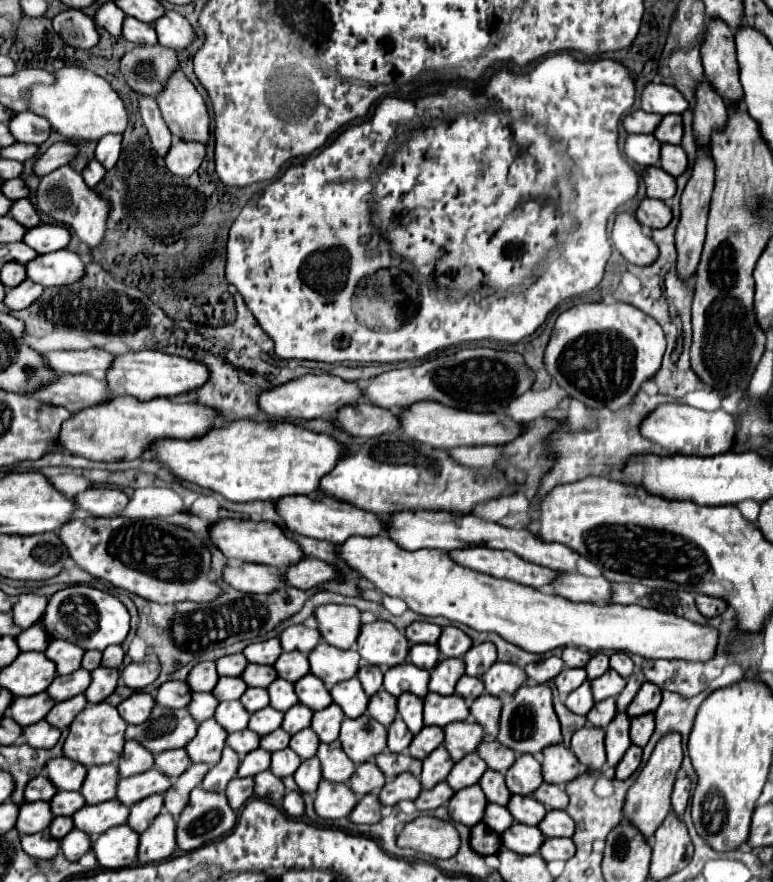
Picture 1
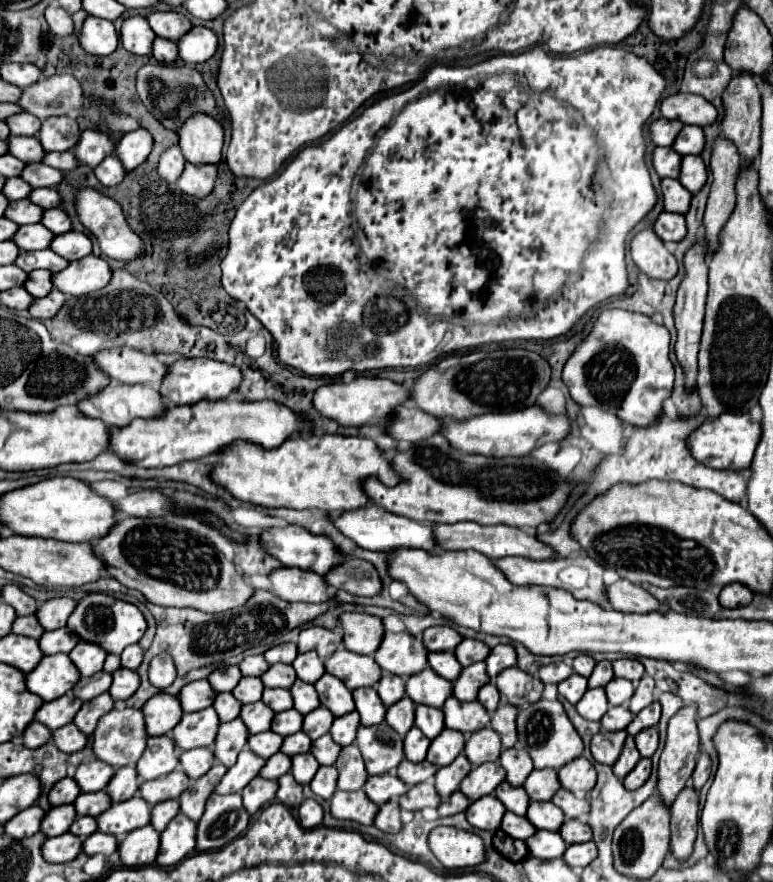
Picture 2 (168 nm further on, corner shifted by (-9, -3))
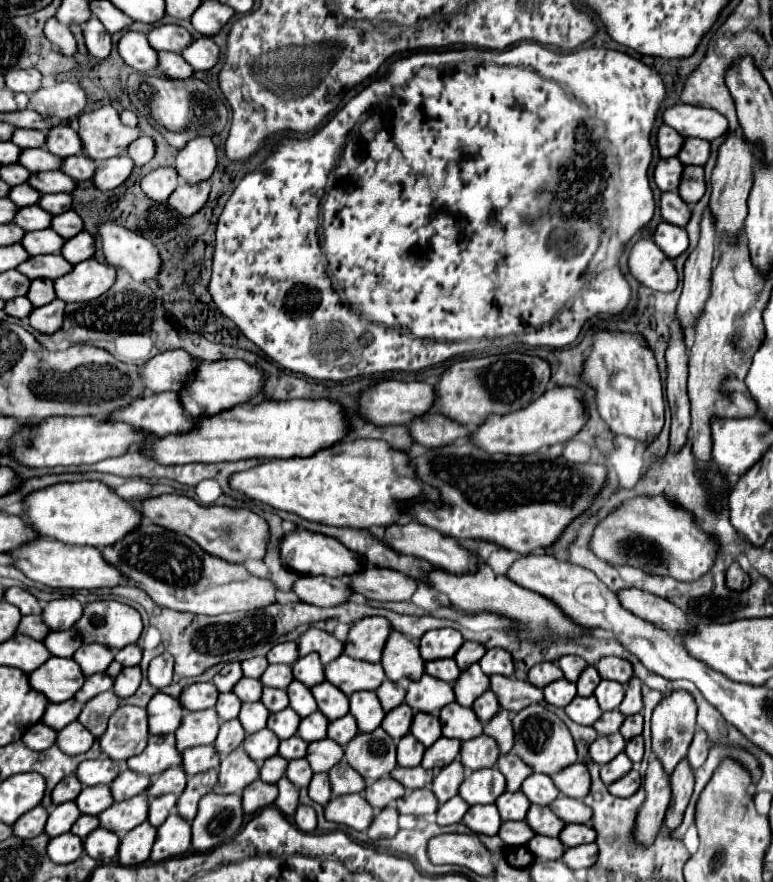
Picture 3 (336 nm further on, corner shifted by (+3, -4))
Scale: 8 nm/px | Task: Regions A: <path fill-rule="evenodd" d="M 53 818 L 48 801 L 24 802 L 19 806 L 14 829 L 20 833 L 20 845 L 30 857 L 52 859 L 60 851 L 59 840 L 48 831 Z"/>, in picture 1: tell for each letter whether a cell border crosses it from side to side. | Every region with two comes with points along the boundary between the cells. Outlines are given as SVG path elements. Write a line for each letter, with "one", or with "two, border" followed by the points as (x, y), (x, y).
A: two, border (47, 830), (33, 832), (20, 834)

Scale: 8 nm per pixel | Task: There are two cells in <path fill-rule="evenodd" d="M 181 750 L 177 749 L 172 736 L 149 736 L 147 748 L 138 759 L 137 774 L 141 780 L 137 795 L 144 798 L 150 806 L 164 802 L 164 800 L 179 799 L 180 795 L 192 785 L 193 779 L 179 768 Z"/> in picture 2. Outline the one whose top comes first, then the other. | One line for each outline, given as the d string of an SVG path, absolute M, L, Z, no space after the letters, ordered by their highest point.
M149 736L147 748L137 762L139 780L148 782L167 776L179 767L180 753L172 736Z
M176 770L148 782L141 781L137 795L144 798L150 806L164 802L164 800L179 799L180 795L192 785L193 779L187 776L184 770Z

